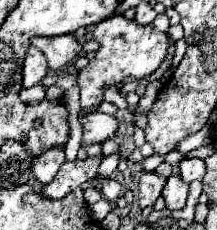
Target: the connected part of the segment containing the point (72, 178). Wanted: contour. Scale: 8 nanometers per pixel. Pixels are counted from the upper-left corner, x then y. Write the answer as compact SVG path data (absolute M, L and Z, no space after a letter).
M88 157L84 161L66 161L56 179L48 185L44 185L44 197L48 199L62 199L66 197L70 191L74 191L76 187L86 185L88 181L92 181L98 173L102 157Z

